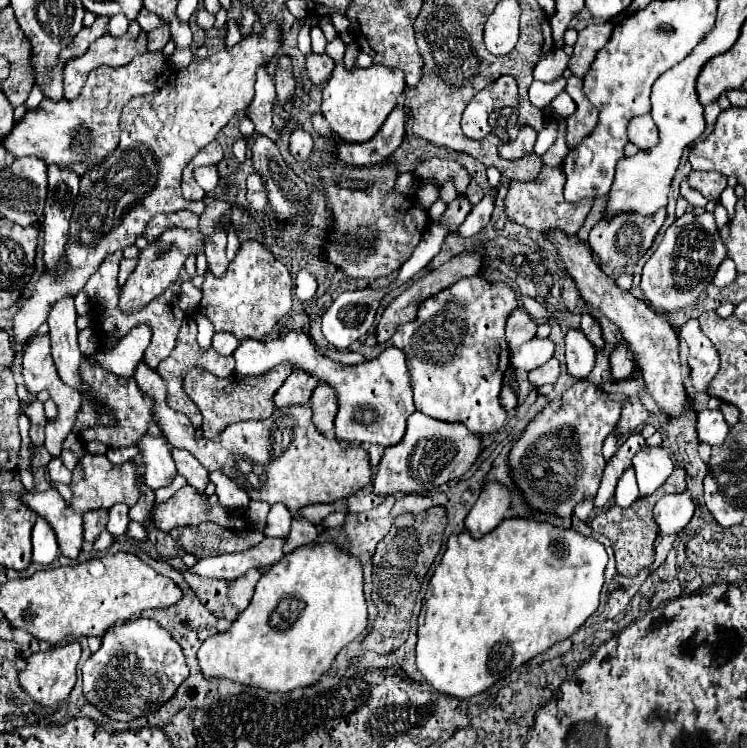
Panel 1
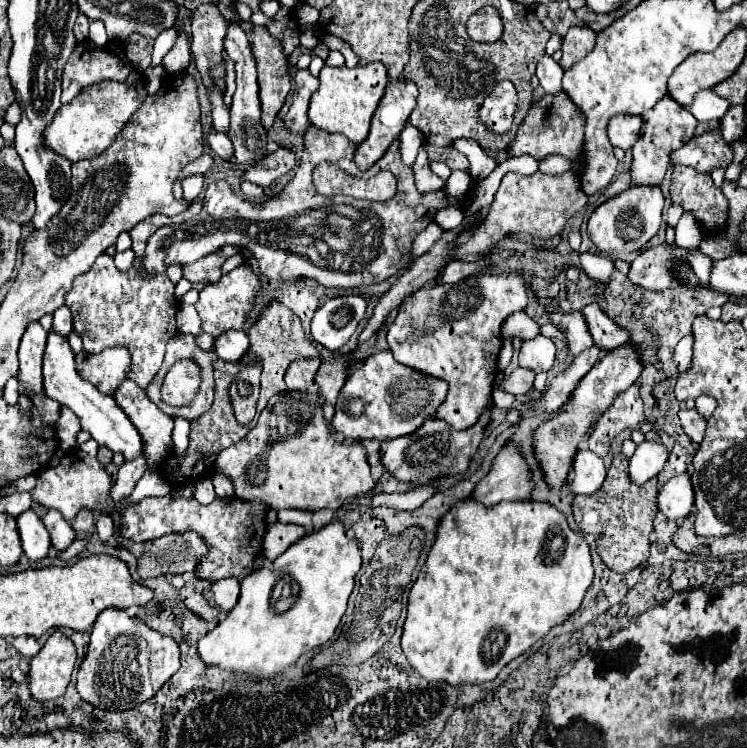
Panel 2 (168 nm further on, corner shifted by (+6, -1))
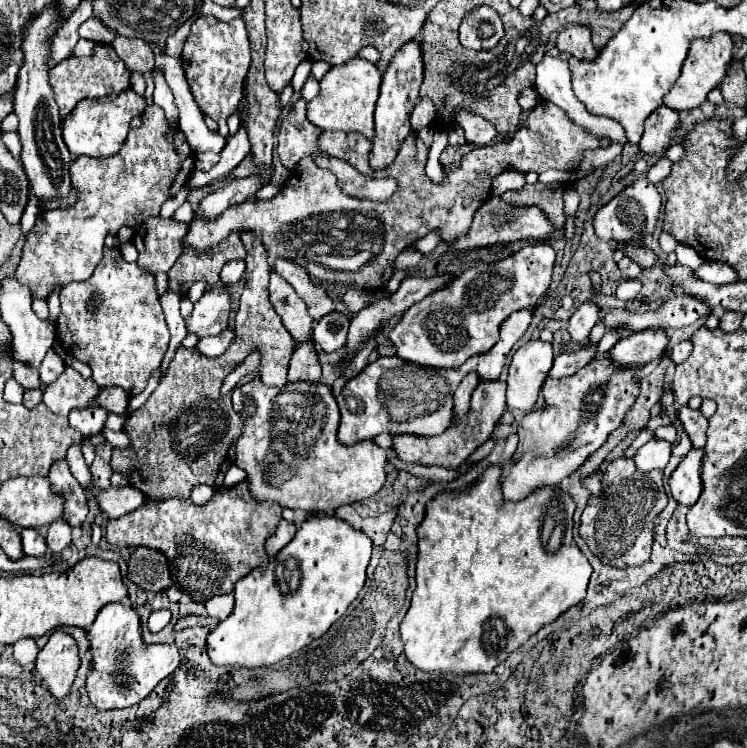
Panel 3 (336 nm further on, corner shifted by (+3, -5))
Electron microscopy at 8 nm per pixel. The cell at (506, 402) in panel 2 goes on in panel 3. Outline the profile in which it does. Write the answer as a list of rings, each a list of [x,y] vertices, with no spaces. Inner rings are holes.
[[[530,340],[516,350],[506,380],[506,403],[509,409],[530,412],[534,408],[552,362],[554,350],[548,342]]]

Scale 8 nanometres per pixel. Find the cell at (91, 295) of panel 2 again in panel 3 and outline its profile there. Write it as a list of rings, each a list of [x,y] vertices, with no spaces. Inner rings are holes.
[[[104,248],[94,278],[62,288],[56,334],[74,358],[92,368],[92,378],[100,388],[118,386],[130,396],[146,388],[146,380],[160,366],[170,340],[164,312],[154,290],[154,276],[140,270],[138,264],[124,262],[118,248]],[[92,292],[98,292],[102,298],[98,312],[86,310],[86,298],[90,298]]]

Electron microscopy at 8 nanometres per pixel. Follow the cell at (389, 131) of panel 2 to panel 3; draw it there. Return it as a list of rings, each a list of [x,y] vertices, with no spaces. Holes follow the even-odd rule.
[[[412,40],[402,46],[394,58],[392,64],[388,64],[388,70],[382,74],[382,84],[380,84],[380,96],[376,102],[376,136],[374,136],[374,148],[370,154],[370,168],[380,170],[386,168],[398,154],[400,144],[408,136],[410,128],[410,112],[418,100],[418,90],[422,84],[422,72],[424,72],[424,62],[420,56],[420,42]]]

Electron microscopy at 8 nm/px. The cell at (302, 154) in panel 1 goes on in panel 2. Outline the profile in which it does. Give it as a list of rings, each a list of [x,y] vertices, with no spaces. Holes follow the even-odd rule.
[[[279,146],[275,152],[271,152],[267,158],[263,158],[259,164],[253,164],[243,180],[255,182],[263,188],[267,188],[271,182],[275,182],[277,178],[289,174],[295,168],[297,160],[295,160],[295,152],[291,148],[283,148]]]

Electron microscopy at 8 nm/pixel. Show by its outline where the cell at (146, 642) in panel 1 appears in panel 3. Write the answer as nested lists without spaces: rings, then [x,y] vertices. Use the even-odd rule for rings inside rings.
[[[122,602],[106,604],[92,628],[88,630],[90,648],[94,654],[92,660],[92,674],[86,680],[86,690],[90,702],[98,710],[112,710],[112,708],[128,708],[144,700],[160,680],[170,676],[180,666],[178,648],[172,644],[152,644],[146,646],[140,634],[140,616],[136,610],[128,608]]]

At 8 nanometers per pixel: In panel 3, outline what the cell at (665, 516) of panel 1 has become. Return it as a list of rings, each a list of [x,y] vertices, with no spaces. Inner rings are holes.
[[[692,448],[686,458],[678,464],[678,468],[672,472],[668,484],[672,490],[672,496],[678,504],[692,506],[700,498],[702,492],[702,460],[704,460],[704,450],[702,448]]]

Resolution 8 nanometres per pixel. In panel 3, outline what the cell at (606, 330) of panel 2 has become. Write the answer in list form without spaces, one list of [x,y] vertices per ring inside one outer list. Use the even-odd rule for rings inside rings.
[[[686,294],[674,296],[666,300],[658,310],[654,312],[628,312],[628,310],[612,310],[602,314],[602,322],[608,328],[624,328],[628,326],[628,332],[640,332],[646,328],[662,328],[672,326],[674,328],[686,328],[694,324],[698,318],[708,316],[714,308],[700,302],[700,298],[692,298]]]

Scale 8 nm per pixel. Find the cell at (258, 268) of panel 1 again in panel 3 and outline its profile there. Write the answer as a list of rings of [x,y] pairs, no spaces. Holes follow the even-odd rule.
[[[210,288],[194,304],[192,316],[186,320],[186,330],[196,336],[216,336],[228,328],[230,296],[224,288]]]

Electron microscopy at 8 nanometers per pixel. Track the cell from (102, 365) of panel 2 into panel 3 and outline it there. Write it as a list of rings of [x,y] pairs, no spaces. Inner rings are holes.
[[[66,366],[64,374],[60,374],[60,378],[52,382],[52,386],[46,386],[42,402],[54,414],[68,416],[68,412],[74,408],[90,406],[90,402],[96,398],[98,392],[100,388],[92,378],[84,380],[74,368]]]

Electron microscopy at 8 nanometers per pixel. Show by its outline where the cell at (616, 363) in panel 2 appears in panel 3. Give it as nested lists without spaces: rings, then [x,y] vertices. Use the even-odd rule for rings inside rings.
[[[646,328],[624,336],[612,350],[612,358],[624,366],[644,366],[662,356],[668,346],[668,336],[662,328]]]

